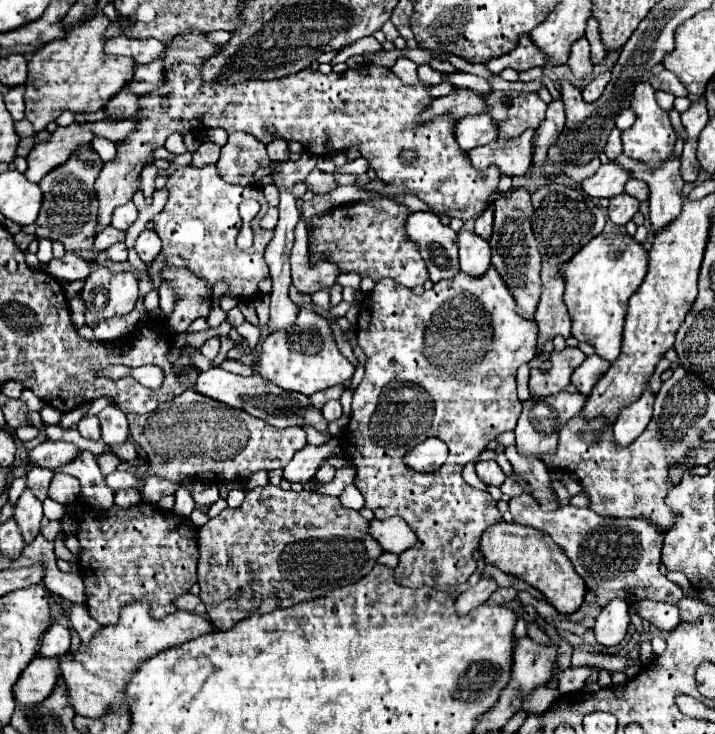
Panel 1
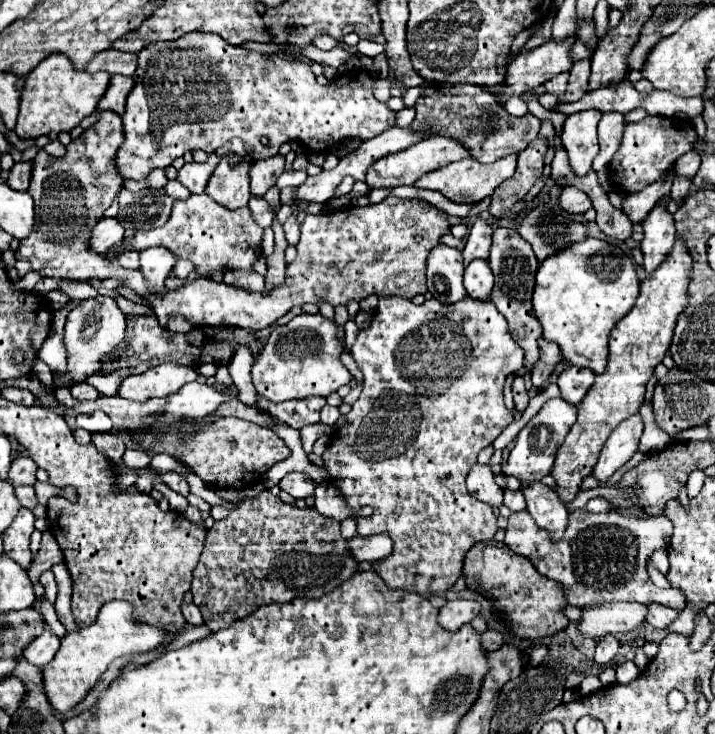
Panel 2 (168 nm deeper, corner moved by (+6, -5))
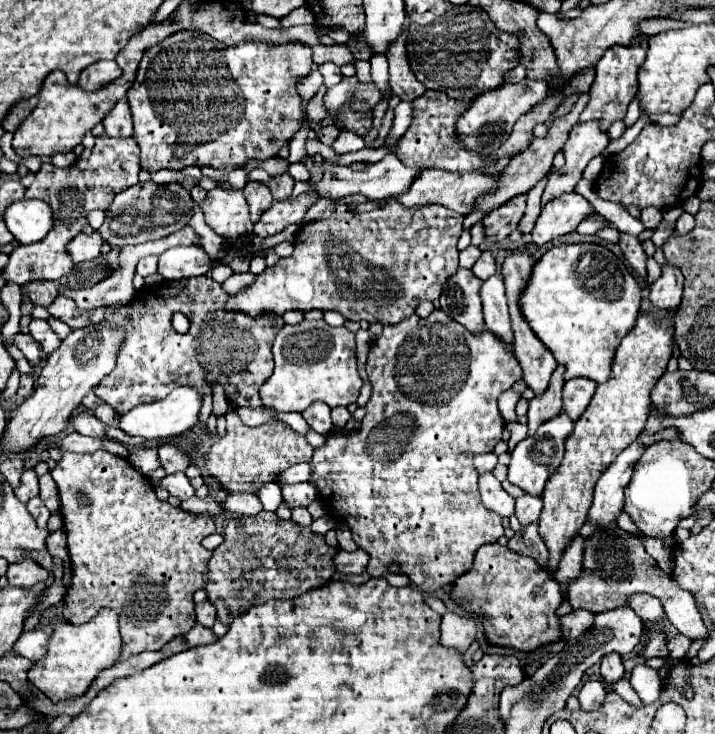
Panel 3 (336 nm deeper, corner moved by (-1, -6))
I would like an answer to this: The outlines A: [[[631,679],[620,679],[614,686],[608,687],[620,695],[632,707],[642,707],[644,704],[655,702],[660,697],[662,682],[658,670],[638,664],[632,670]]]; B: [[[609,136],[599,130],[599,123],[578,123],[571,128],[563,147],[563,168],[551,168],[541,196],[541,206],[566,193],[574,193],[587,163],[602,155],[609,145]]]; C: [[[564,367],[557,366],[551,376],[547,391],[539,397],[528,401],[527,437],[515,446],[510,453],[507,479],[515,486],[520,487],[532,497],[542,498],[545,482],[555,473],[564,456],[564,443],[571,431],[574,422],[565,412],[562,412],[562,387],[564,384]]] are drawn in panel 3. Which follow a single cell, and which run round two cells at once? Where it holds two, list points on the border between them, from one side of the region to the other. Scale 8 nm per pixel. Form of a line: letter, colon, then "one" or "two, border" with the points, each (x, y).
A: two, border (629, 680), (630, 686), (643, 704)
B: one
C: two, border (562, 412), (546, 420), (532, 435), (527, 436)

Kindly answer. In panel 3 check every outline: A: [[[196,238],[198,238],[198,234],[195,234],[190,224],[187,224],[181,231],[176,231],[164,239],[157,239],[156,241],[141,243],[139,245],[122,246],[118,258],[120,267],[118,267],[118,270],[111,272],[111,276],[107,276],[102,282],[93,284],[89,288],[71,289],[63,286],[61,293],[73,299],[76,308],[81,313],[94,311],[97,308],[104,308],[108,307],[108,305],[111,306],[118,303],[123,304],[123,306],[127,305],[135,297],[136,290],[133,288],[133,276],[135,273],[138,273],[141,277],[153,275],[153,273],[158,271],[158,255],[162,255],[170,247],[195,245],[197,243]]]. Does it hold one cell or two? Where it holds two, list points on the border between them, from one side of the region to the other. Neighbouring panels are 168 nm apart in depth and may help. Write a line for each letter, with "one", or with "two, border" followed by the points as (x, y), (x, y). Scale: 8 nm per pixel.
A: two, border (157, 256), (143, 256), (136, 263), (136, 272)

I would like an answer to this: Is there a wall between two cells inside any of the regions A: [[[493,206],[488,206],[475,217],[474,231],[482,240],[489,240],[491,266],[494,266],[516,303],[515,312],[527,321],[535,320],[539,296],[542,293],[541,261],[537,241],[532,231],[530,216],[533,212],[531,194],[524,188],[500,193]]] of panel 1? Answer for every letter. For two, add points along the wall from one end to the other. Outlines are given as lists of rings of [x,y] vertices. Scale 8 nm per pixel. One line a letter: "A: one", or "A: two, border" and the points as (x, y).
A: two, border (493, 206), (492, 233), (489, 240)

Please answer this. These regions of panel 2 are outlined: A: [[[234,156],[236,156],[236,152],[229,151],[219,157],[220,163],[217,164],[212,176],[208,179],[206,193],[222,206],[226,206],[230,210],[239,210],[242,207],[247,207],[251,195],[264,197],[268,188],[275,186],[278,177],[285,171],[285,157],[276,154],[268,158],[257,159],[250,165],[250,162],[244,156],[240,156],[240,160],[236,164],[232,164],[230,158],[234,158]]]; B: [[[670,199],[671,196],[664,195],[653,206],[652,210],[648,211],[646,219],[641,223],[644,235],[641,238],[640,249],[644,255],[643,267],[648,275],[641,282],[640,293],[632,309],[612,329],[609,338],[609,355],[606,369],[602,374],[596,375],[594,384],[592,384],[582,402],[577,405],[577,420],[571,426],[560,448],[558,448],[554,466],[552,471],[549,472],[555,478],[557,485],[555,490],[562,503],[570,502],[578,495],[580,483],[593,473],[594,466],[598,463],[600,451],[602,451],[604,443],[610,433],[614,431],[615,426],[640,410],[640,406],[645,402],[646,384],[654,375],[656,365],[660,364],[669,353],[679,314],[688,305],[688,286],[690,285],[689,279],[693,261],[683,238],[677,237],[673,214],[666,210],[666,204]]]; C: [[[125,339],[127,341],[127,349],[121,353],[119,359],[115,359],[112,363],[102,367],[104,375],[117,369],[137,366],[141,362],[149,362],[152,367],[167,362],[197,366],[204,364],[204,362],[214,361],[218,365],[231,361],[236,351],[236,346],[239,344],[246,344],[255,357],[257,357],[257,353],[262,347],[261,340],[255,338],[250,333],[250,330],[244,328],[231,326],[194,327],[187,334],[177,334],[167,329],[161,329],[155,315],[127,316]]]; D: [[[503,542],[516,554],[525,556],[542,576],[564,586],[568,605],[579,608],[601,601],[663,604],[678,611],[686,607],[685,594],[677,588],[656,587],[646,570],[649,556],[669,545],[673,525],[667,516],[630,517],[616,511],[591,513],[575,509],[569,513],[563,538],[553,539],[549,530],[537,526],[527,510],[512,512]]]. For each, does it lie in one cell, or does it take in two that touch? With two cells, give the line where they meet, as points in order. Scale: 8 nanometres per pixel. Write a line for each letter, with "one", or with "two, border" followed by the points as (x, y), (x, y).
A: two, border (251, 165), (249, 169), (251, 194)
B: two, border (677, 237), (665, 257), (649, 275)
C: one
D: one

